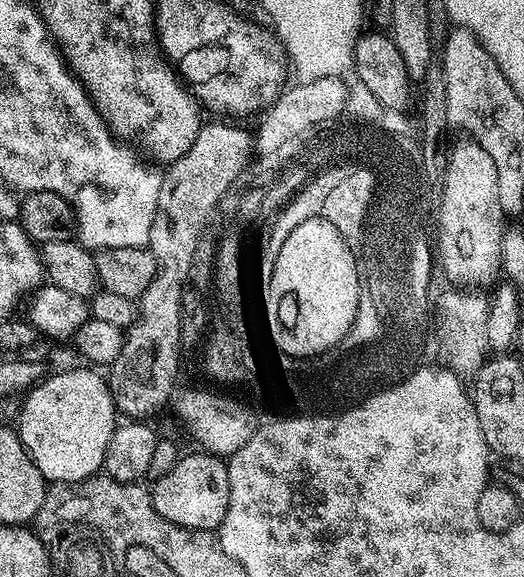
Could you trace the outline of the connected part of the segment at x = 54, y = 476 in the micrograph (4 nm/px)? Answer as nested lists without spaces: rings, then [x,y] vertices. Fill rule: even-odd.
[[[72,368],[69,372],[60,372],[57,376],[49,375],[41,379],[19,405],[20,440],[24,444],[24,449],[30,454],[34,466],[38,466],[45,481],[52,484],[76,484],[80,480],[97,475],[104,467],[107,444],[118,425],[118,413],[109,381],[103,380],[98,373],[91,372],[96,370],[88,368]]]

